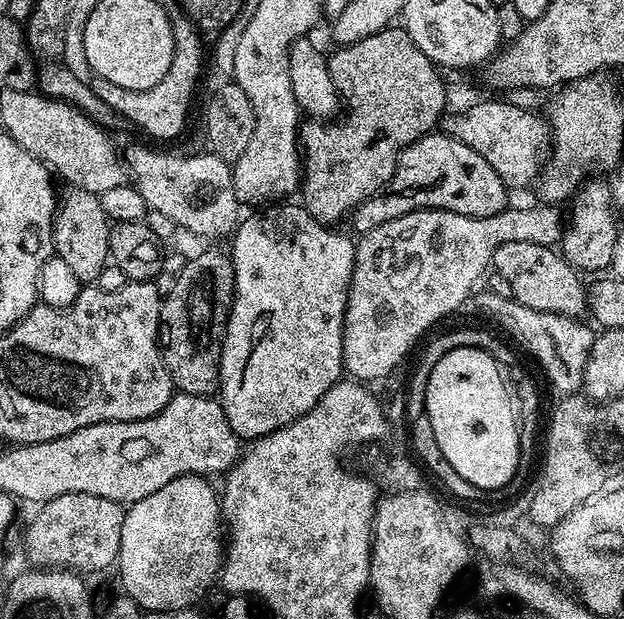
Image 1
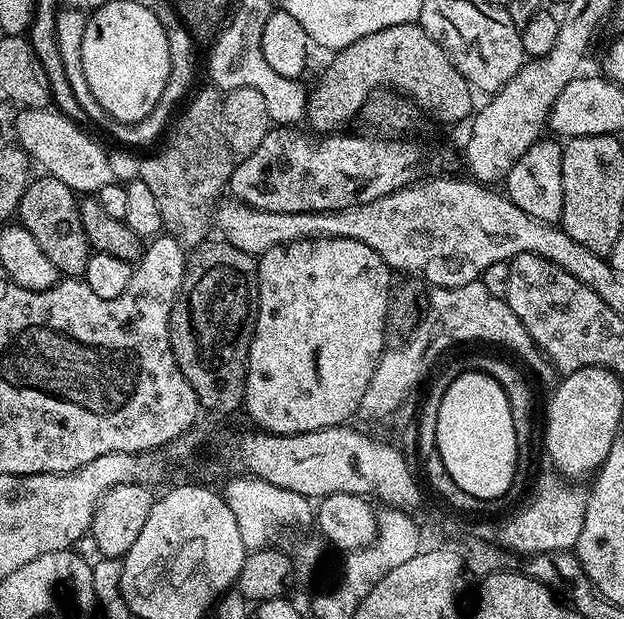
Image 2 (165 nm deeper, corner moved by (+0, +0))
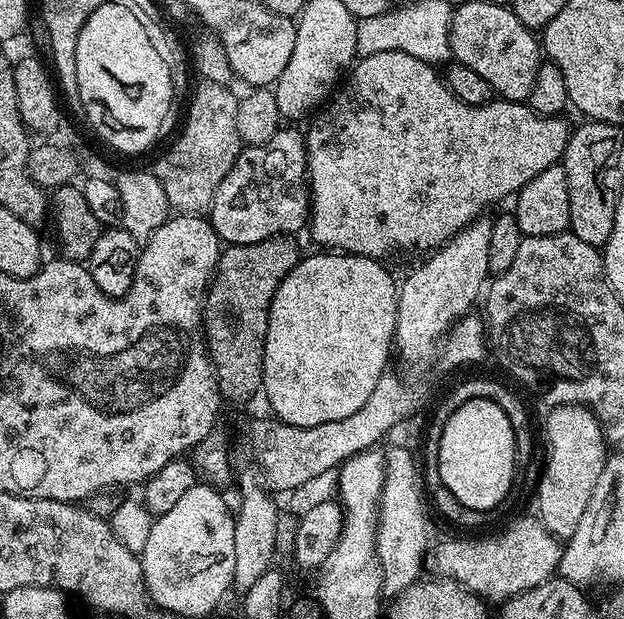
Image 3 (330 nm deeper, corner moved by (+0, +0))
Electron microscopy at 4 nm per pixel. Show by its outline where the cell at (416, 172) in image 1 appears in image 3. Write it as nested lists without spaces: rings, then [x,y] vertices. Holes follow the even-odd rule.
[[[280,126],[264,145],[245,147],[234,166],[230,166],[230,174],[218,182],[210,219],[225,245],[253,244],[271,236],[296,234],[307,225],[310,193],[306,183],[306,136],[303,131],[295,132],[292,128]]]

